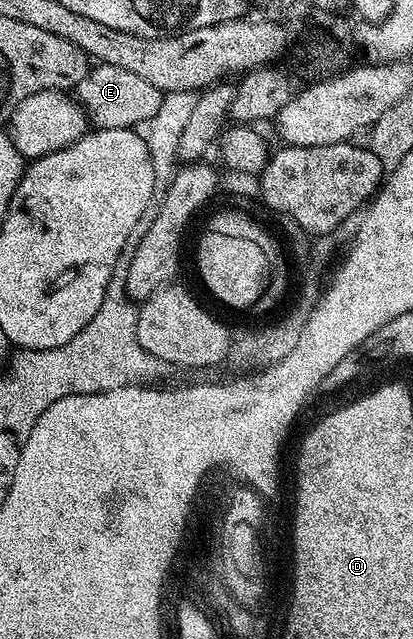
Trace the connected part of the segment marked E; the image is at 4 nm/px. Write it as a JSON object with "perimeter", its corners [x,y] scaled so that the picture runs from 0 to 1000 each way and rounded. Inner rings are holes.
{"perimeter":[[[230,102],[218,106],[186,138],[186,160],[211,175],[213,188],[240,202],[324,200],[327,194],[370,183],[390,171],[397,144],[383,142],[361,127],[293,108],[283,102]]]}

